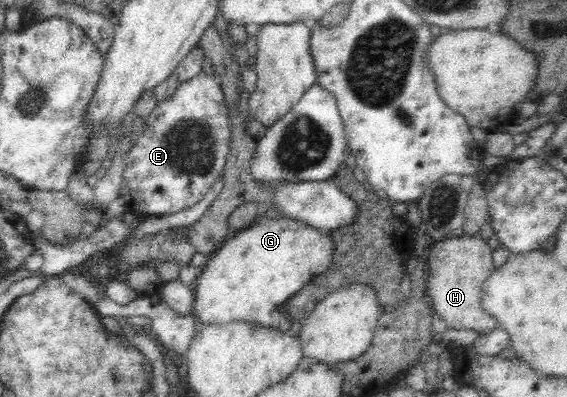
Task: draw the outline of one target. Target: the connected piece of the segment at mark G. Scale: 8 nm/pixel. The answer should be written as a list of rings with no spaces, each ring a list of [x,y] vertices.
[[[290,219],[254,222],[253,225],[233,233],[220,249],[208,255],[208,263],[201,267],[194,288],[192,315],[198,324],[204,326],[222,327],[228,322],[246,322],[268,330],[288,332],[290,320],[280,312],[280,307],[284,307],[284,303],[294,297],[313,277],[328,269],[333,252],[331,238],[324,231],[307,227],[304,223]]]

